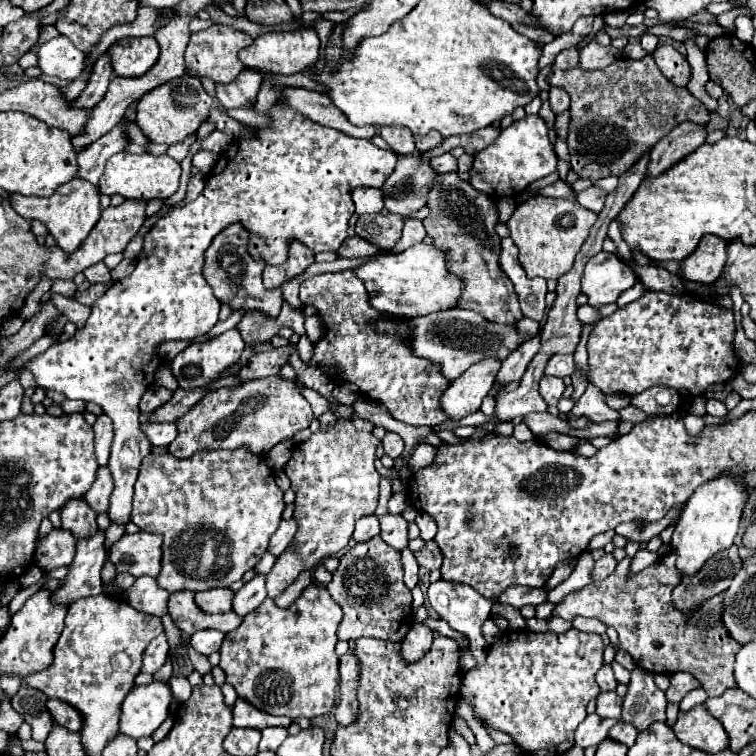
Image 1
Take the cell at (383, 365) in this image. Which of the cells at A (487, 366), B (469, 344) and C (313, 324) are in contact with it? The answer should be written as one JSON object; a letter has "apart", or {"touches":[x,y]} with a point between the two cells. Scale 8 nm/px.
{"A":{"touches":[440,399]},"B":{"touches":[423,358]},"C":{"touches":[323,327]}}

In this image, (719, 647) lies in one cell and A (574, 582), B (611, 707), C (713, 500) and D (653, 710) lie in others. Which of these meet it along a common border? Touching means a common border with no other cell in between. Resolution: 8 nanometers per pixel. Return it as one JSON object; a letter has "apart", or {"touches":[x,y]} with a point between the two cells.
{"A":{"touches":[574,590]},"B":"apart","C":{"touches":[676,565]},"D":{"touches":[644,669]}}

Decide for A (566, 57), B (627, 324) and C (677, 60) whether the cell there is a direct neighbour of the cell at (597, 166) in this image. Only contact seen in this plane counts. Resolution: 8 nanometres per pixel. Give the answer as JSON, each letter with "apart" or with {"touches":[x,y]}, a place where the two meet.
{"A":{"touches":[565,68]},"B":"apart","C":{"touches":[663,74]}}

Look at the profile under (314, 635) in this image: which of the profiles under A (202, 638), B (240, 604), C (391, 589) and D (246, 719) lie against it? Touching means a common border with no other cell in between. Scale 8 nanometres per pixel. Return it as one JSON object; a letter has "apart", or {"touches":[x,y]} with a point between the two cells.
{"A":{"touches":[221,642]},"B":{"touches":[256,607]},"C":{"touches":[338,606]},"D":{"touches":[264,711]}}

